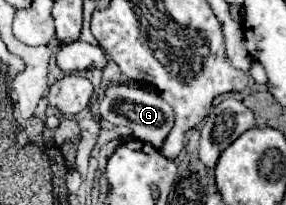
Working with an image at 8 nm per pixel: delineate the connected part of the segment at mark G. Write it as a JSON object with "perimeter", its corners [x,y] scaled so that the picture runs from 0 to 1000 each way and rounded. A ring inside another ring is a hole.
{"perimeter":[[[395,400],[374,420],[367,459],[346,488],[346,566],[353,566],[353,585],[374,585],[402,615],[458,624],[472,673],[521,693],[542,722],[563,722],[563,702],[577,693],[577,673],[591,663],[591,644],[612,605],[605,527],[549,449],[500,459],[493,429],[444,420],[444,410],[395,410]]]}

